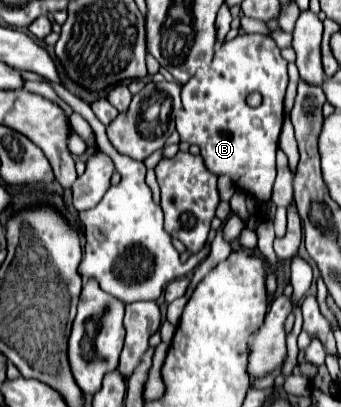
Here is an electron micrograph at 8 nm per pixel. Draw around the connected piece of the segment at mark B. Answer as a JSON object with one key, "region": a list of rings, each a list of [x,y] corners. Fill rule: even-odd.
{"region":[[[238,34],[234,40],[224,42],[216,50],[210,66],[198,70],[182,86],[182,108],[176,112],[176,130],[180,134],[180,140],[198,144],[200,156],[204,158],[208,170],[216,172],[218,176],[230,176],[240,190],[256,196],[260,204],[270,200],[270,192],[276,180],[276,148],[284,122],[286,84],[286,60],[282,58],[274,38],[266,34]],[[252,92],[262,94],[262,104],[258,108],[250,108],[246,104],[246,96]]]}

